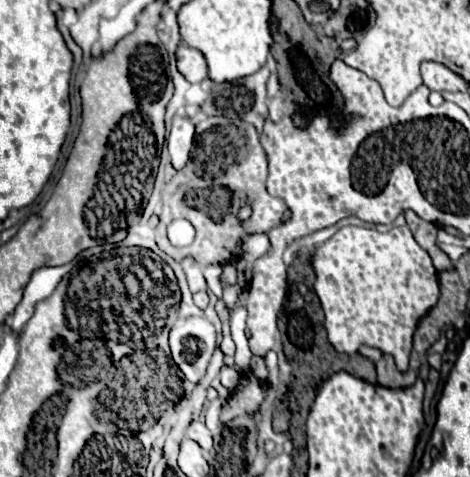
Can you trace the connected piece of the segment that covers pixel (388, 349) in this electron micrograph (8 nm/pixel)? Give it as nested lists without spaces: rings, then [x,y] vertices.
[[[344,227],[336,231],[326,243],[314,249],[312,267],[316,273],[314,291],[322,303],[326,315],[328,339],[336,351],[352,355],[358,347],[368,345],[376,347],[382,353],[394,357],[400,373],[408,369],[408,357],[412,351],[412,337],[420,319],[436,305],[438,301],[438,271],[432,265],[428,253],[416,243],[408,227],[392,227],[386,233],[366,227]]]

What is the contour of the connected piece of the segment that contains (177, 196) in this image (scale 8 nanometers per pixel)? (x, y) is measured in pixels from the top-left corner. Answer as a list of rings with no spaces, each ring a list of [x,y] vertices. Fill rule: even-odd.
[[[206,117],[204,121],[196,123],[196,147],[192,149],[192,157],[188,161],[188,165],[178,171],[178,175],[164,187],[164,211],[160,215],[160,225],[156,229],[156,245],[168,253],[170,257],[174,257],[176,261],[182,261],[184,257],[192,257],[194,261],[198,261],[200,265],[222,265],[222,263],[232,263],[236,261],[236,257],[242,257],[242,241],[254,233],[268,233],[272,227],[280,225],[282,223],[282,215],[286,211],[286,205],[284,201],[276,199],[276,197],[268,197],[266,193],[266,175],[268,175],[268,169],[266,169],[266,153],[258,141],[258,133],[254,129],[254,133],[250,131],[250,127],[246,129],[246,125],[242,125],[240,119],[232,121],[228,117]],[[226,187],[226,189],[232,189],[236,191],[232,195],[232,205],[222,211],[224,207],[220,207],[222,203],[218,201],[220,197],[216,197],[214,193],[220,189]],[[246,203],[252,205],[252,215],[242,223],[238,219],[238,209],[244,207]],[[174,219],[188,219],[194,229],[196,229],[196,239],[190,247],[184,247],[184,249],[176,249],[170,245],[168,237],[166,237],[166,227],[170,221]]]

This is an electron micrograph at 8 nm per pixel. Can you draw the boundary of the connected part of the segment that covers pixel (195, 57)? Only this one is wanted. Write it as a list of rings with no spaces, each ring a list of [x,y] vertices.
[[[180,43],[180,47],[176,49],[176,63],[178,63],[178,71],[190,83],[200,83],[202,79],[208,77],[206,59],[198,49],[192,49],[192,47]]]

